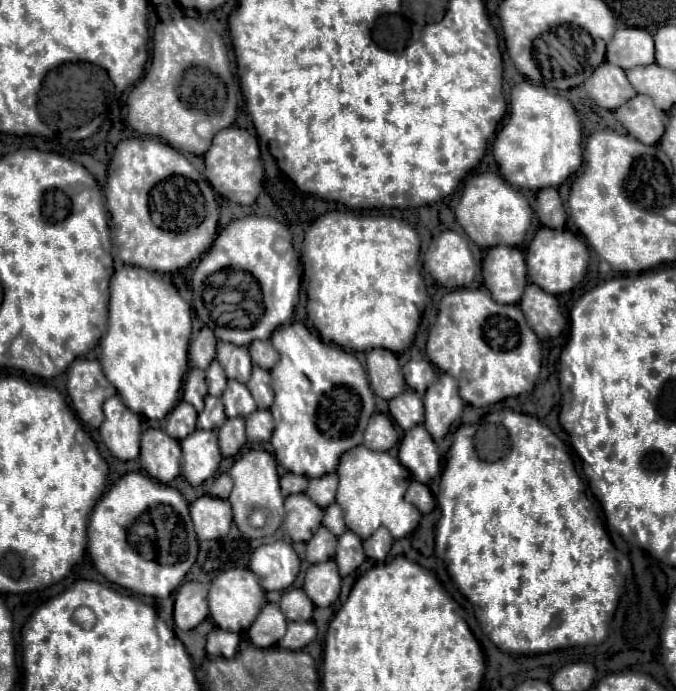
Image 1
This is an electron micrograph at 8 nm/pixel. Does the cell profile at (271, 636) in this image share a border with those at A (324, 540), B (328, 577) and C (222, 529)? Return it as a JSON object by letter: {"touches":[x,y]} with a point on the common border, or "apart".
{"A":"apart","B":"apart","C":"apart"}

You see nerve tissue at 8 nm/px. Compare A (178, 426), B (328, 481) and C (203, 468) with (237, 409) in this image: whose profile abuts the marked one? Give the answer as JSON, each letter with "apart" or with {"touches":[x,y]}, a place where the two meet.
{"A":"apart","B":"apart","C":"apart"}

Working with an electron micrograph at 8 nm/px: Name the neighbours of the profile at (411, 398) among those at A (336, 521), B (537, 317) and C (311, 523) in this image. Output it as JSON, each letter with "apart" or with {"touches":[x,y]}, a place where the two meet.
{"A":"apart","B":"apart","C":"apart"}

